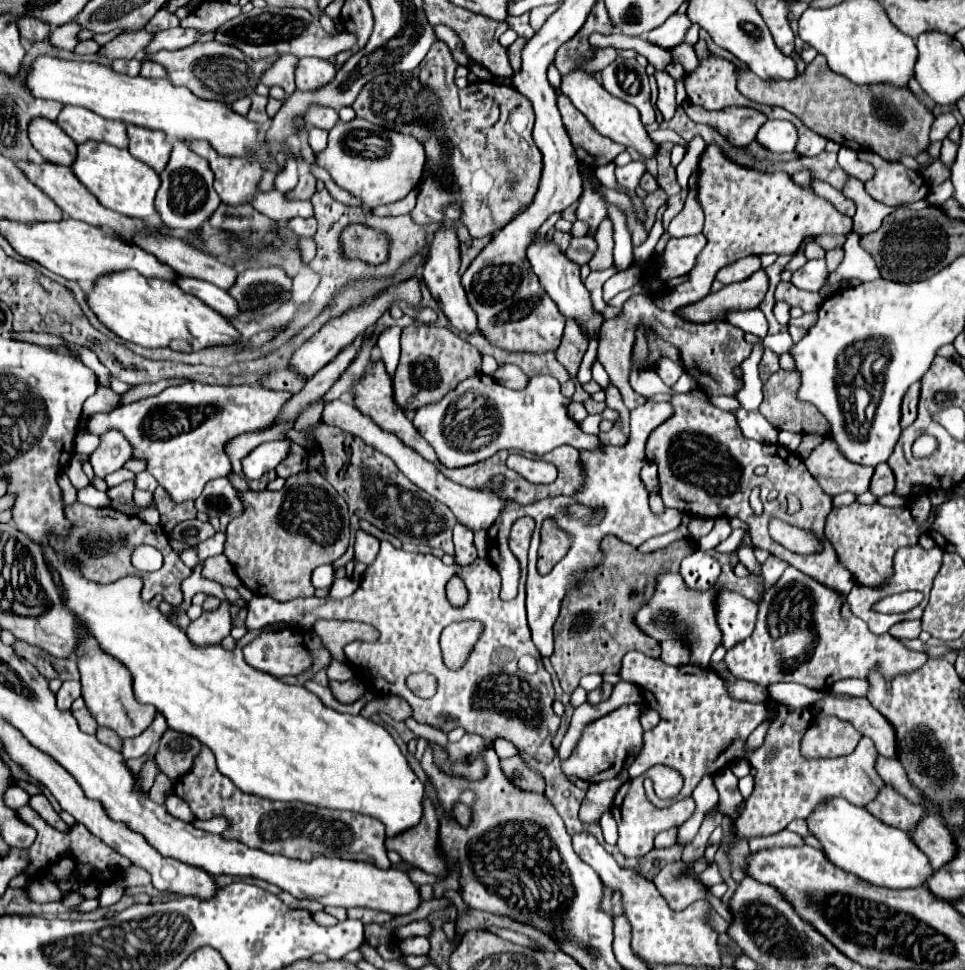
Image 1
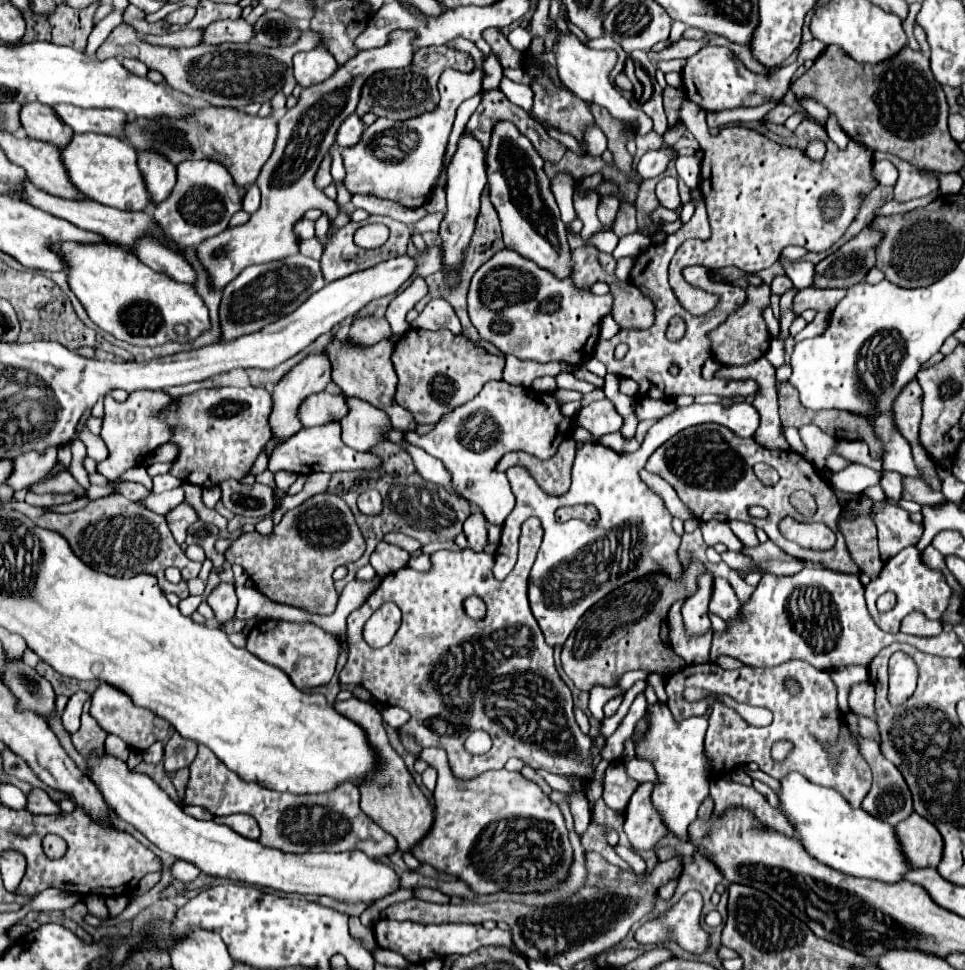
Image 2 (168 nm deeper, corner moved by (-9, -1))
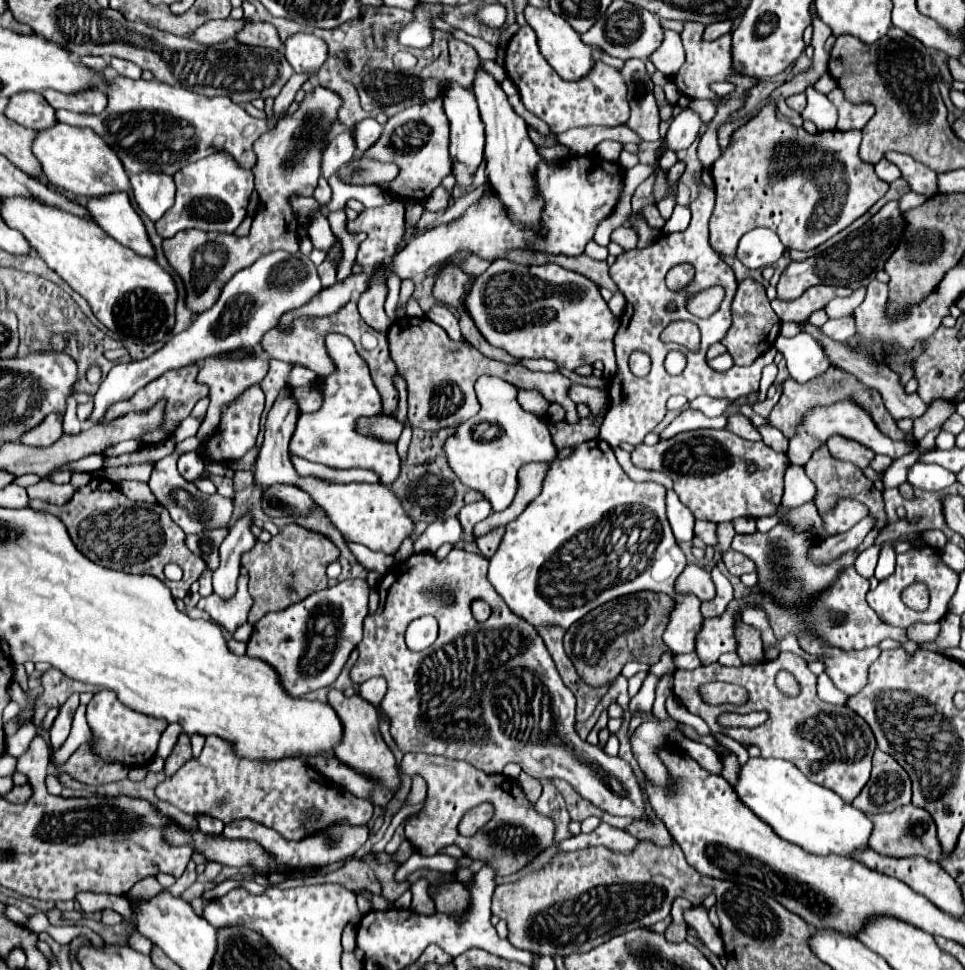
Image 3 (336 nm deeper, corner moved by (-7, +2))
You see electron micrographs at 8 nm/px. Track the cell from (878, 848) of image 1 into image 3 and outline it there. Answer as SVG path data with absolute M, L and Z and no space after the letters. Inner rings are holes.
M749 759L735 785L739 799L785 841L799 845L813 855L851 857L857 849L869 847L871 819L845 803L835 791L809 781L793 763L783 759Z

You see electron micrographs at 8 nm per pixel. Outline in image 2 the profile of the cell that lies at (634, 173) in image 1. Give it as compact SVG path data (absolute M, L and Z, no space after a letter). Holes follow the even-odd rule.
M659 148L659 150L651 150L647 152L641 160L639 160L639 176L661 176L667 168L667 164L677 156L675 148Z

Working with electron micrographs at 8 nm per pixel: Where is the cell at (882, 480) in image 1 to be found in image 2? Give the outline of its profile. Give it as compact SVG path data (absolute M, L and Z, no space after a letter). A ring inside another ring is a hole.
M905 478L903 482L903 498L913 500L921 506L941 506L945 504L945 496L939 490L933 490L927 482L915 480L915 478Z

